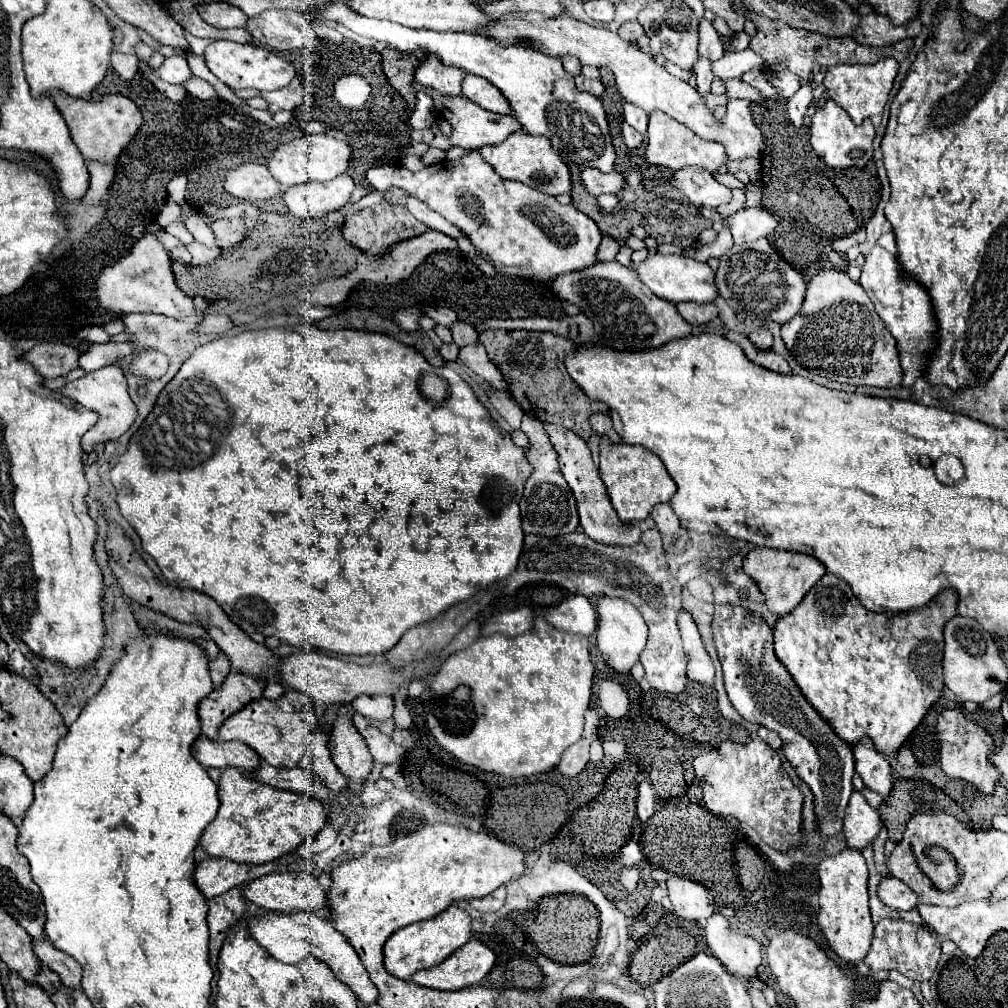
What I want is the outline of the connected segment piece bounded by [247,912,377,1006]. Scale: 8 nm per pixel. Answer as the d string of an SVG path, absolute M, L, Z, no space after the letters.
M267 912L263 916L249 918L247 930L277 960L293 964L293 962L299 962L299 960L303 960L307 956L313 956L317 960L323 960L335 972L335 976L339 980L349 984L349 988L357 994L357 998L363 1004L369 1006L369 1004L373 1004L377 1000L377 988L371 982L365 966L361 964L361 960L357 956L357 952L345 940L345 936L333 928L333 924L329 920L319 918L313 912Z

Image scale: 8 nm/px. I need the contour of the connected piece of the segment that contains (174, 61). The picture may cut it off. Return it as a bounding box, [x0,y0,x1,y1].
[155,56,191,84]

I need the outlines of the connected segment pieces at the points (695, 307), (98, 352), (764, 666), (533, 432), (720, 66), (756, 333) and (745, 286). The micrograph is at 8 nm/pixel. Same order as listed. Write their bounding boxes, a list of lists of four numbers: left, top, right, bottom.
[[677,302,719,324],[79,342,135,372],[711,604,855,836],[519,416,579,536],[711,48,763,78],[747,328,773,350],[715,238,805,324]]

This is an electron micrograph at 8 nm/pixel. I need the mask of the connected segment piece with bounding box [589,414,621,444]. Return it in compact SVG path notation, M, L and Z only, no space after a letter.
M593 414L593 416L589 418L589 422L591 422L591 428L593 428L595 434L599 434L599 436L607 436L613 444L621 442L621 438L619 438L617 432L613 430L611 418L609 418L607 414Z

